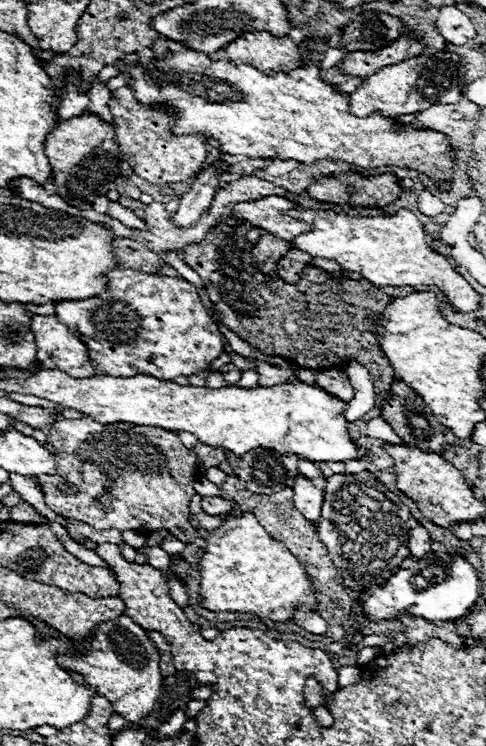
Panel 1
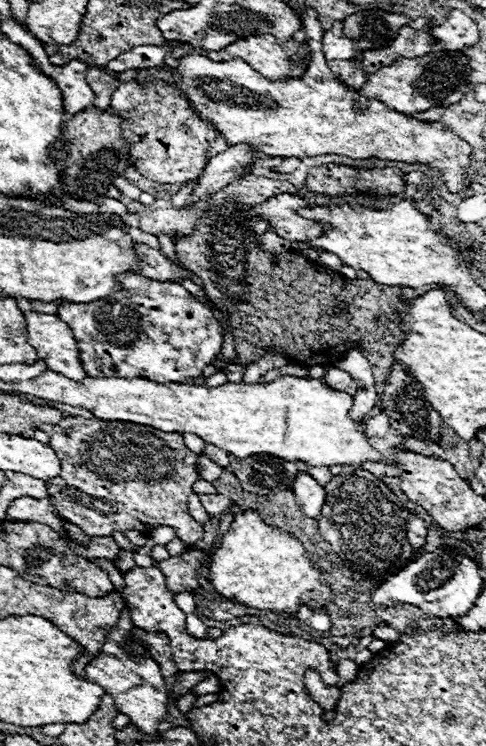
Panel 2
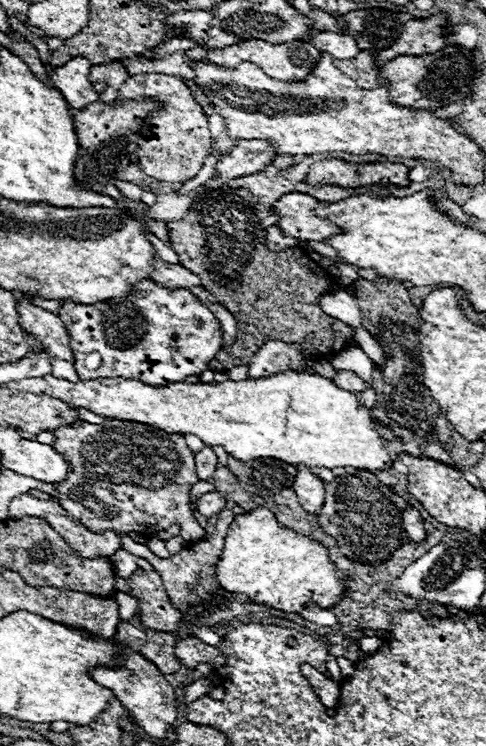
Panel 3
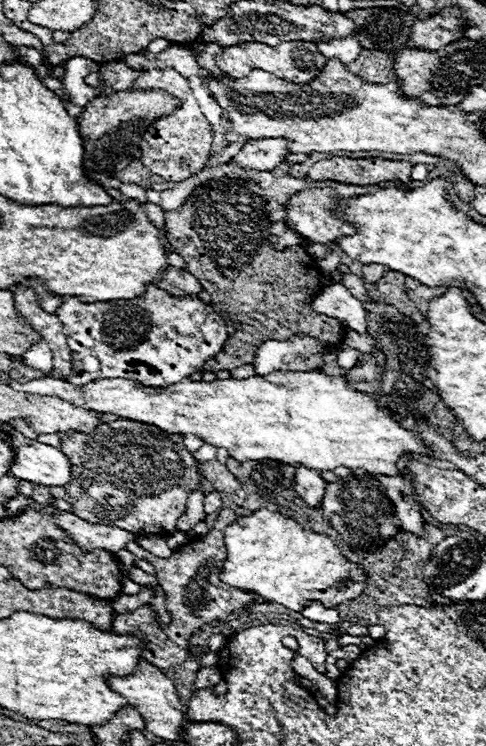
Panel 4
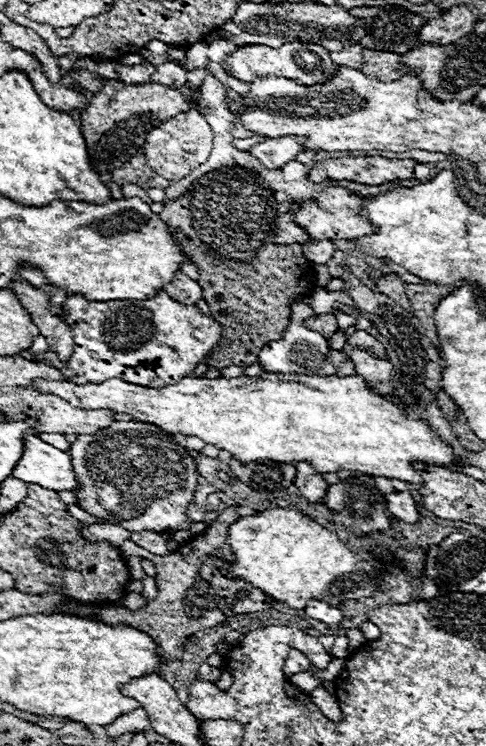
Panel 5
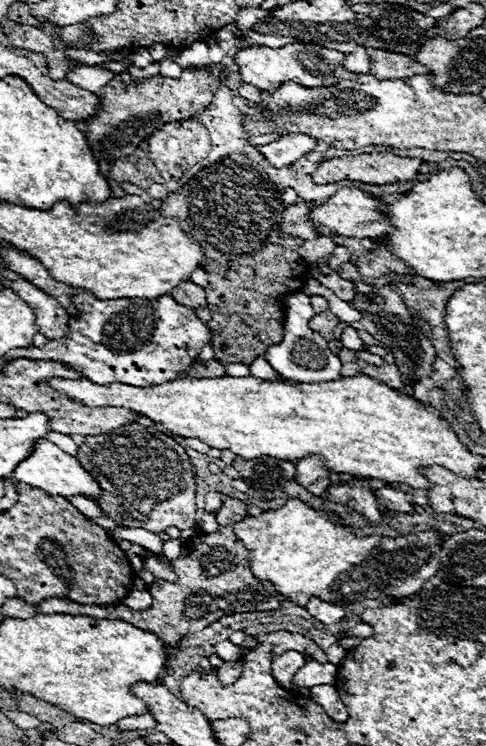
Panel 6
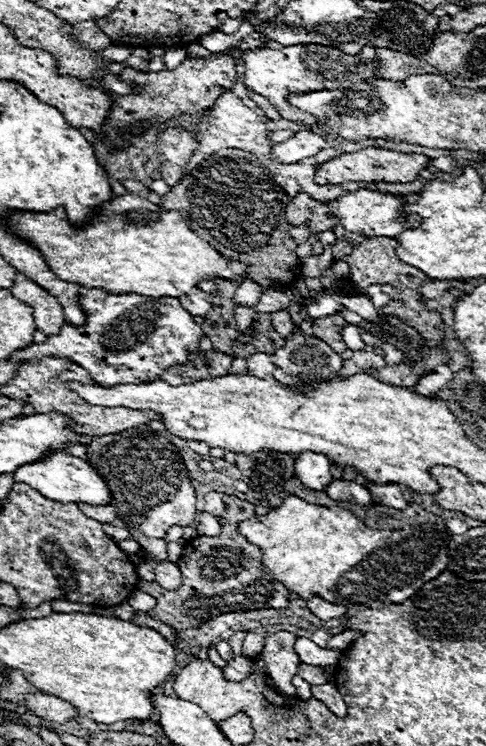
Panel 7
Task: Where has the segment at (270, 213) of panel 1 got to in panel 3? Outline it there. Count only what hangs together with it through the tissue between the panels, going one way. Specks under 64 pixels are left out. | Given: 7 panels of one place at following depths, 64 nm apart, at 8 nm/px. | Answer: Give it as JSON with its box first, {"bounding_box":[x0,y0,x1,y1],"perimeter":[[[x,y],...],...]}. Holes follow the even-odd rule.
{"bounding_box":[274,192,342,242],"perimeter":[[[292,192],[282,196],[274,204],[274,212],[280,214],[278,226],[284,234],[294,236],[298,240],[316,240],[324,242],[326,238],[334,234],[342,234],[342,228],[334,226],[334,222],[326,218],[318,218],[314,210],[320,206],[320,200],[316,200],[310,194]]]}

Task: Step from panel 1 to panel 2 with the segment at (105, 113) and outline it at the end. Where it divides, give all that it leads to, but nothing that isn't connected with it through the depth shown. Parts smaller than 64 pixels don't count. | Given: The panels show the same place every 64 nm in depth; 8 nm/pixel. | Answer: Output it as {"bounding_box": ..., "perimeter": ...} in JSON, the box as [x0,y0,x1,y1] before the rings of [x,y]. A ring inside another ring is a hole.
{"bounding_box":[86,68,116,108],"perimeter":[[[90,68],[88,74],[86,74],[86,80],[90,84],[90,88],[94,90],[96,94],[96,100],[94,100],[94,106],[100,106],[100,108],[110,108],[110,98],[116,90],[116,76],[114,72],[108,72],[106,68]]]}

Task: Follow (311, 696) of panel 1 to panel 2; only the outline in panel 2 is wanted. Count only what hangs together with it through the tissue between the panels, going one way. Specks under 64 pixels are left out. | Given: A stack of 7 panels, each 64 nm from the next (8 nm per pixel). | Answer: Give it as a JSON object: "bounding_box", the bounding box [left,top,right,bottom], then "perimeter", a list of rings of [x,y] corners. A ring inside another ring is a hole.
{"bounding_box":[304,668,340,710],"perimeter":[[[312,668],[306,670],[304,674],[304,684],[308,688],[308,694],[324,708],[324,710],[334,710],[338,698],[340,698],[340,688],[338,686],[328,686],[322,682],[320,674],[314,672]]]}

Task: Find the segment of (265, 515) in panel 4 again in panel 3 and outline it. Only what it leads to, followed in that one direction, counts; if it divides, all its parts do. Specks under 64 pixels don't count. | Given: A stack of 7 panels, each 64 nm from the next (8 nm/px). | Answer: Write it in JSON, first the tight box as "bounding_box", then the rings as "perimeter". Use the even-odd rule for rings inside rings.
{"bounding_box":[216,508,346,612],"perimeter":[[[266,508],[240,514],[230,524],[220,562],[216,564],[216,580],[228,592],[244,594],[254,604],[284,612],[302,612],[306,604],[332,608],[346,594],[344,578],[332,564],[328,548],[318,540],[282,526]]]}

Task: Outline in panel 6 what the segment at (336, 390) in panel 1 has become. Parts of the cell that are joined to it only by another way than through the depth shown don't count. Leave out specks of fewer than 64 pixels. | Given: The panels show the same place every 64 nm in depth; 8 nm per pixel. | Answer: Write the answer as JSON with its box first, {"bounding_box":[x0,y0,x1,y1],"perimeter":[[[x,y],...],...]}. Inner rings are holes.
{"bounding_box":[362,364,404,388],"perimeter":[[[364,364],[362,372],[370,378],[376,378],[376,380],[392,386],[392,388],[402,388],[404,386],[404,380],[398,378],[398,366],[394,366],[394,364],[384,364],[384,366]]]}

